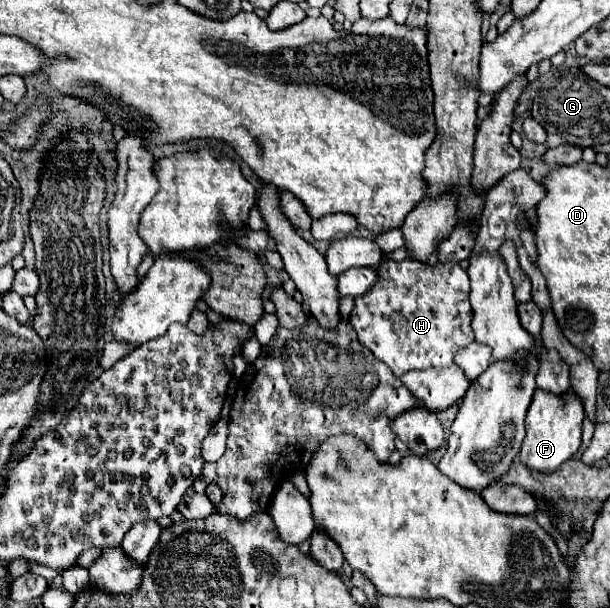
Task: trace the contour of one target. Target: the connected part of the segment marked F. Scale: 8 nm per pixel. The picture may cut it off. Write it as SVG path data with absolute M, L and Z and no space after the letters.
M536 391L526 415L526 437L520 447L520 461L534 469L544 473L554 473L564 461L568 461L578 449L580 449L580 437L582 437L582 419L584 419L584 407L582 403L568 403L572 395L564 395L564 399L556 399L556 395L548 395L546 391Z

